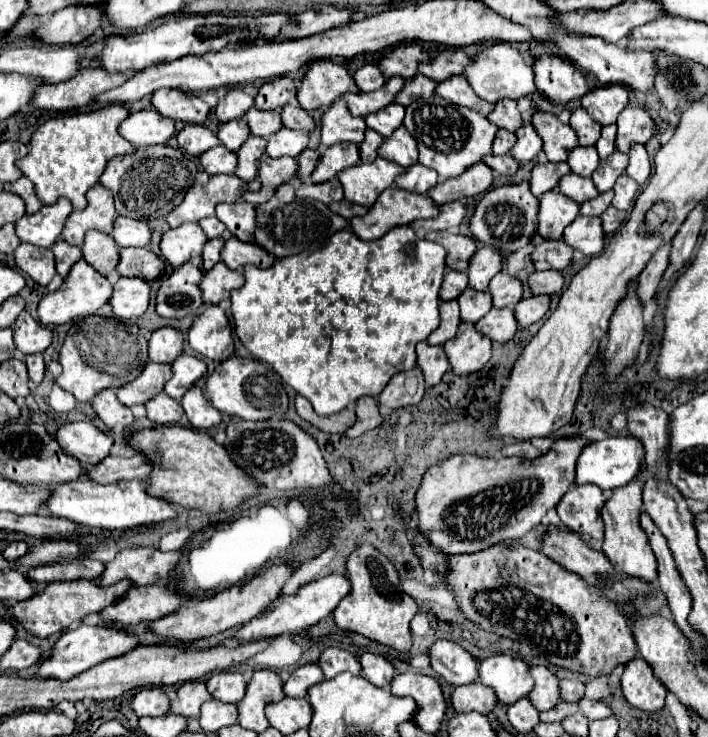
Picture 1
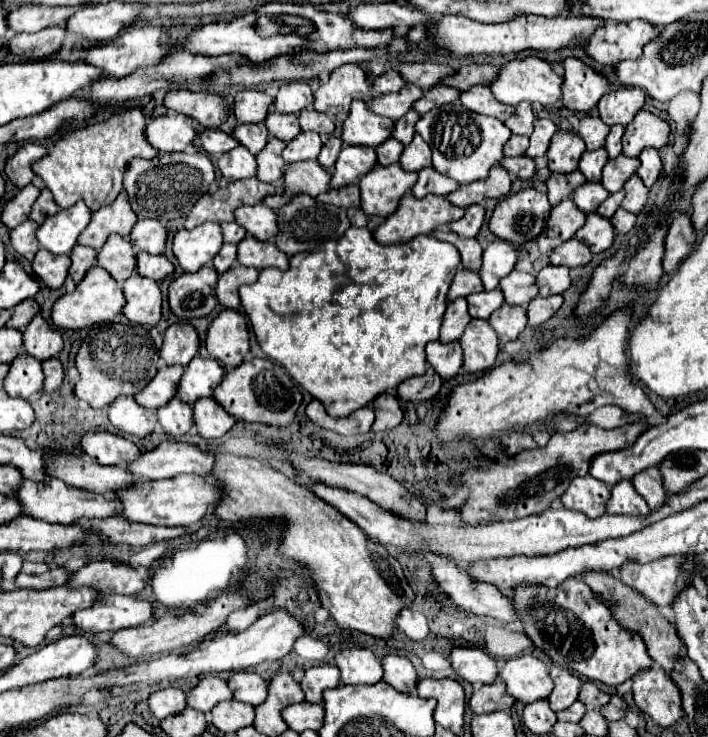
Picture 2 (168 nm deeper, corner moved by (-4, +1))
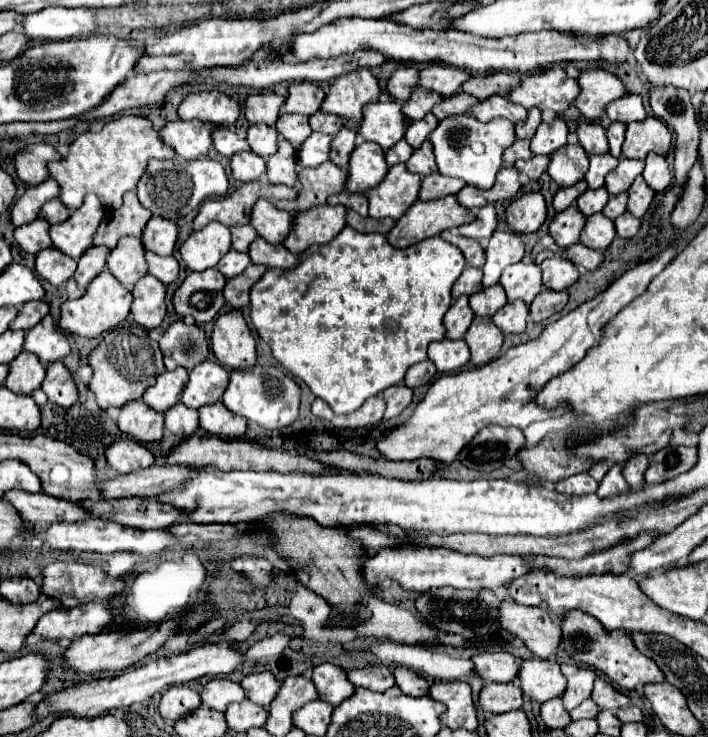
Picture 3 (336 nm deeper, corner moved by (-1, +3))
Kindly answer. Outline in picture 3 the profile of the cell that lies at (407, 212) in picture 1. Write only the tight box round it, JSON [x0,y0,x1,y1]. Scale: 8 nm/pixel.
[387,196,475,248]

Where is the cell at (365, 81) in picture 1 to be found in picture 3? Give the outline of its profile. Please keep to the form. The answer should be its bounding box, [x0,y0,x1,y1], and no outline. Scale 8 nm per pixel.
[387,66,419,100]

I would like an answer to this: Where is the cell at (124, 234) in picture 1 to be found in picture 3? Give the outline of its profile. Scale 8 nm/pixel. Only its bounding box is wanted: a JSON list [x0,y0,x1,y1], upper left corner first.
[141,216,179,256]

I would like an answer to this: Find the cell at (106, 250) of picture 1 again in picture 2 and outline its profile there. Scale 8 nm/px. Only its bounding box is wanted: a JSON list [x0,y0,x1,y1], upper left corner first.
[96,234,136,284]

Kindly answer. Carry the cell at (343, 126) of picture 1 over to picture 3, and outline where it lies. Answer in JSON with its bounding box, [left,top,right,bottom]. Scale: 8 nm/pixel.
[359,100,411,150]

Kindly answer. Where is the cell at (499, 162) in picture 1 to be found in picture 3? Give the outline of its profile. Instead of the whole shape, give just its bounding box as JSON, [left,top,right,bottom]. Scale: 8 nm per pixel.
[515,156,549,180]

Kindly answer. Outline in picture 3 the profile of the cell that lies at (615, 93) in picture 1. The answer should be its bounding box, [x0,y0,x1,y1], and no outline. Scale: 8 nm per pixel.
[607,94,647,122]

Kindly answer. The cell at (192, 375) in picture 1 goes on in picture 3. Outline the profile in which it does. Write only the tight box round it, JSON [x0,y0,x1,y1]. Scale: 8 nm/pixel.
[181,360,229,408]

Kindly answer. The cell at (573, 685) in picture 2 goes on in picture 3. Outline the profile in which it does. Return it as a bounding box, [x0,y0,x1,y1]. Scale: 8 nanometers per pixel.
[561,664,595,710]

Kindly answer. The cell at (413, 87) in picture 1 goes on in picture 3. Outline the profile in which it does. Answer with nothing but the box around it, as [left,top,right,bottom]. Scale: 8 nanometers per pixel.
[433,92,477,120]

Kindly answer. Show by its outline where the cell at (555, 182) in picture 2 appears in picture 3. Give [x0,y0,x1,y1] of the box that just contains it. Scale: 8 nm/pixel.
[553,180,587,212]

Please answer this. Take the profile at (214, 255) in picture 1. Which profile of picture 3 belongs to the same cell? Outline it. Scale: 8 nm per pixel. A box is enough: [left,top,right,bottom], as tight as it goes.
[217,250,251,278]

